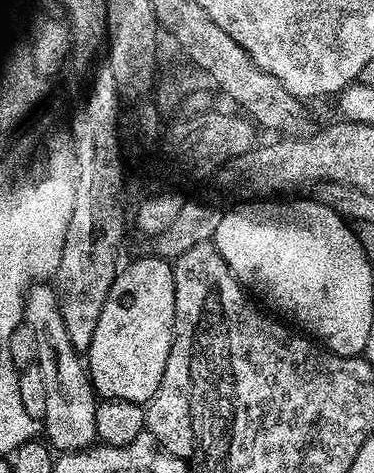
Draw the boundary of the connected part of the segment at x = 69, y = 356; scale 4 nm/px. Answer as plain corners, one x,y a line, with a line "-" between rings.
34,284
25,295
24,326
29,328
36,345
35,370
46,392
46,410
41,420
46,444
58,454
83,451
97,439
95,413
97,399
79,353
71,345
57,309
57,295
52,284

